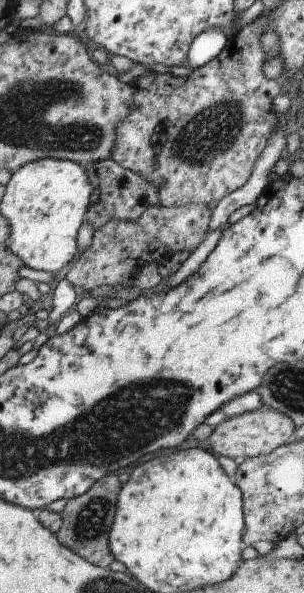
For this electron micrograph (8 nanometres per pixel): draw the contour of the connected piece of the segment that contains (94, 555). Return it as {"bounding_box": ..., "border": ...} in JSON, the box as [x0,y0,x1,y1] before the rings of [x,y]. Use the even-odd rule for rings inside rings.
{"bounding_box":[55,474,120,568],"border":[[[114,474],[102,476],[84,494],[68,499],[63,510],[58,514],[61,518],[61,527],[55,535],[59,543],[89,563],[102,568],[108,567],[115,559],[109,551],[107,536],[114,516],[118,490],[120,490],[120,484]]]}

